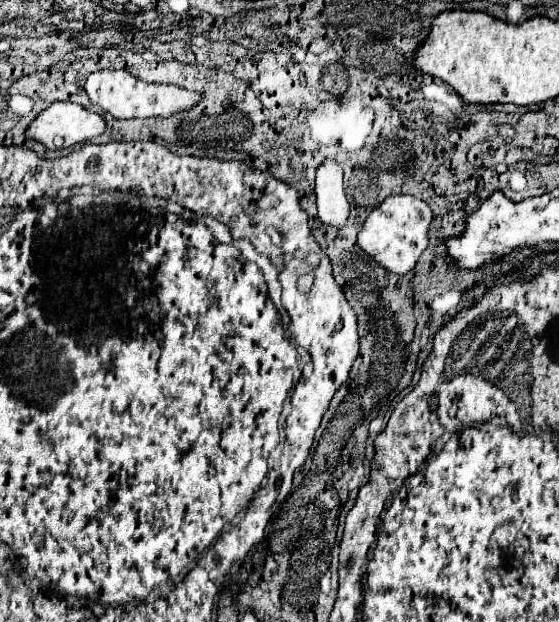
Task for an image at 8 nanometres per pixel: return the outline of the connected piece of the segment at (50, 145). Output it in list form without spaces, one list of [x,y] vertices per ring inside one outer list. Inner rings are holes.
[[[56,101],[52,103],[48,109],[40,111],[38,117],[26,127],[26,139],[32,139],[40,145],[44,145],[46,149],[64,149],[64,147],[72,147],[76,143],[84,143],[92,137],[98,137],[104,131],[104,119],[98,113],[86,111],[84,107],[76,105],[76,103],[66,103],[66,101]]]

